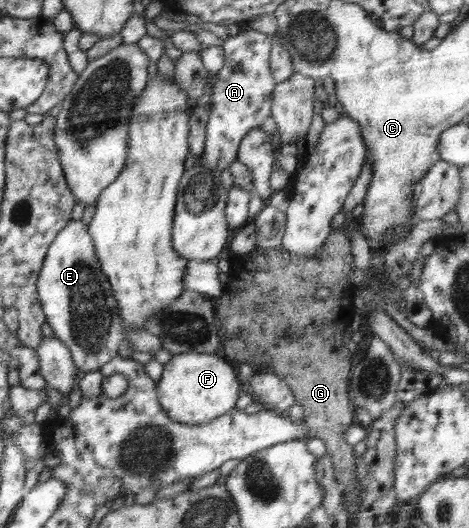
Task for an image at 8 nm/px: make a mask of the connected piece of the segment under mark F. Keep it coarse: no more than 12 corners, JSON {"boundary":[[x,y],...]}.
{"boundary":[[173,355],[157,382],[169,420],[195,426],[236,409],[235,365]]}

